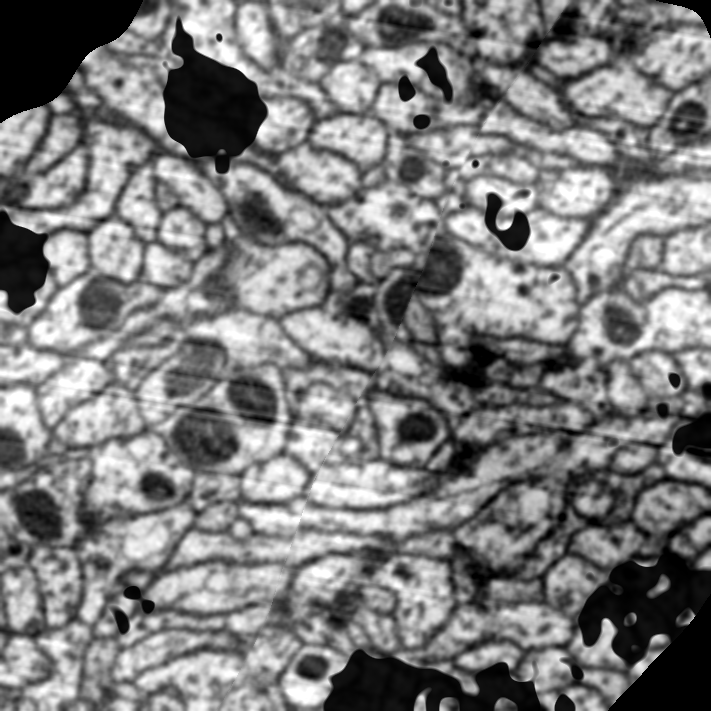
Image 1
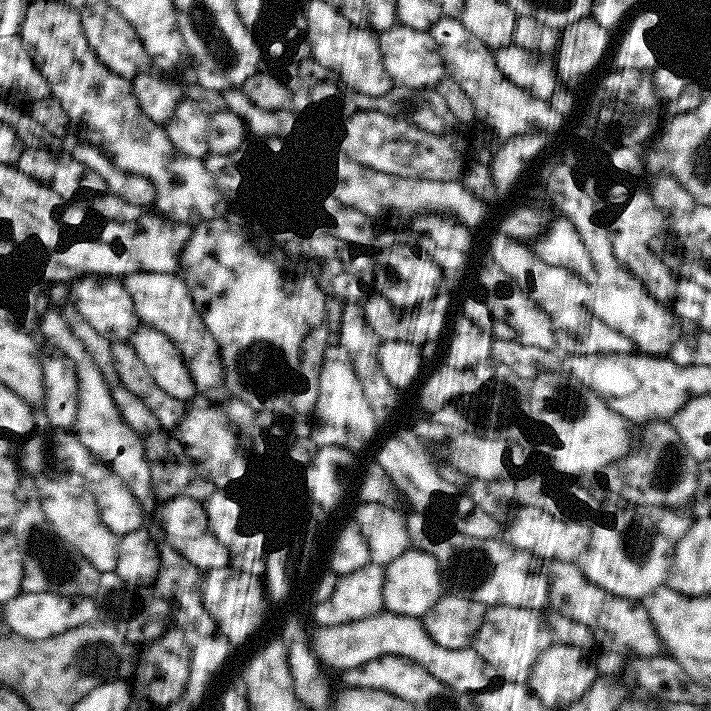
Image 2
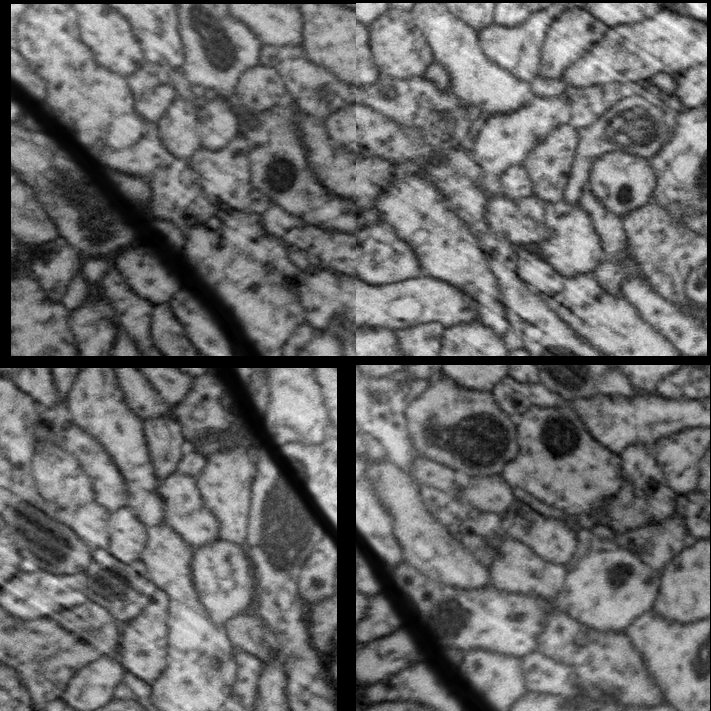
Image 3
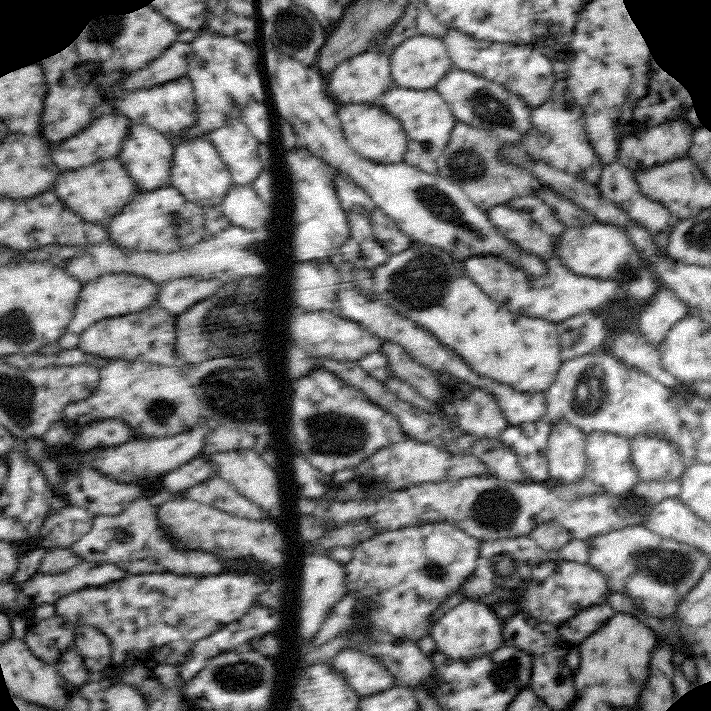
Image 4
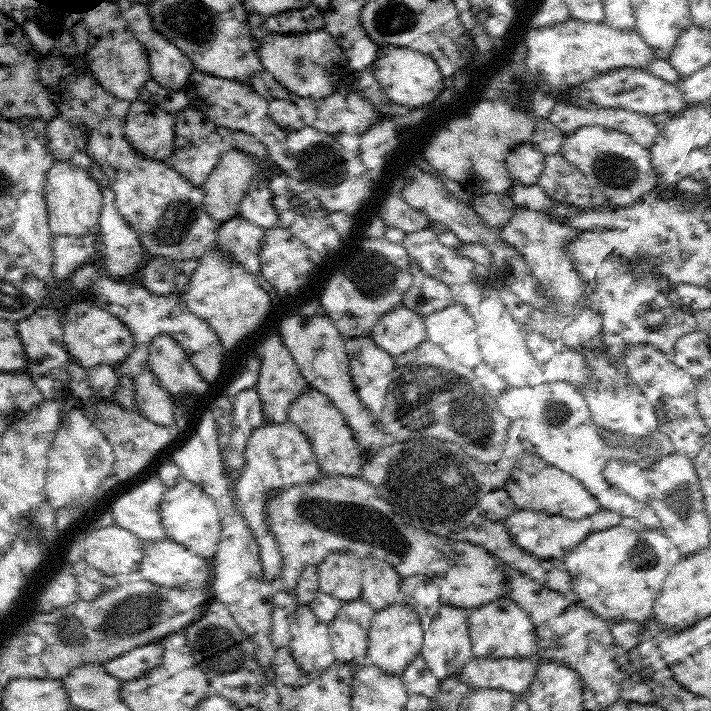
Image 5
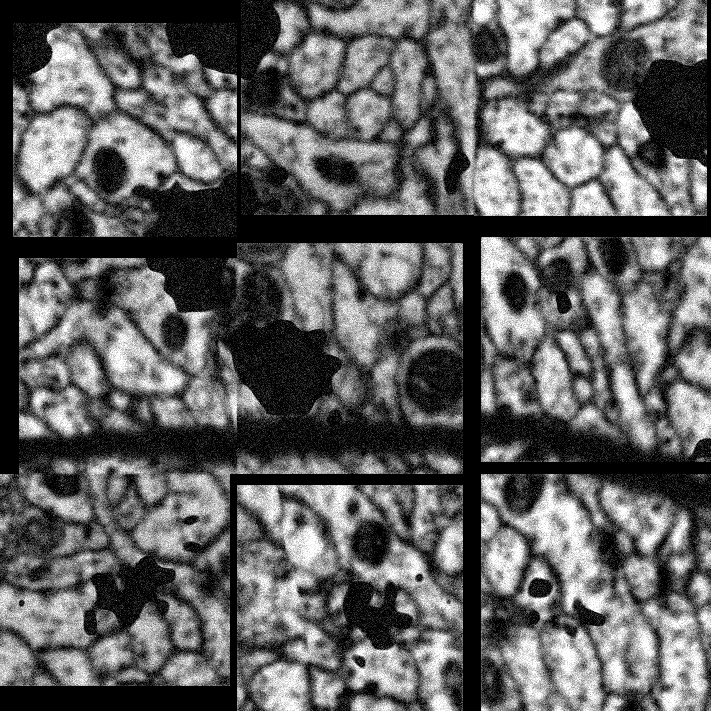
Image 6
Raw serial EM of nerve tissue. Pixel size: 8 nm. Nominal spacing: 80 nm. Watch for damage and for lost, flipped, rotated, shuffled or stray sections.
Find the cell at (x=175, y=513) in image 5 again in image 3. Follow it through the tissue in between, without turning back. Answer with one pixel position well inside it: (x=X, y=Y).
(x=226, y=483)

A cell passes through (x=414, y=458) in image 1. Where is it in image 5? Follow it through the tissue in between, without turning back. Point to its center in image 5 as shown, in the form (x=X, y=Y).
(x=357, y=281)

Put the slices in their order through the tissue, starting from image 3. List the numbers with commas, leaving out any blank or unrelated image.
3, 2, 1, 6, 4, 5

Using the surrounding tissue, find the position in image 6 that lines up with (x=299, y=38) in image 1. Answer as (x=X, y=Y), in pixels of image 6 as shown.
(x=586, y=88)

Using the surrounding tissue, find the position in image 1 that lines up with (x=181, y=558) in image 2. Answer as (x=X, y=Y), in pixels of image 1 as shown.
(x=332, y=117)

